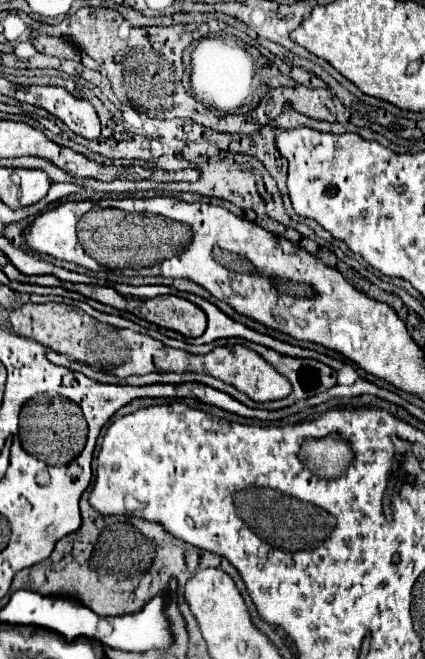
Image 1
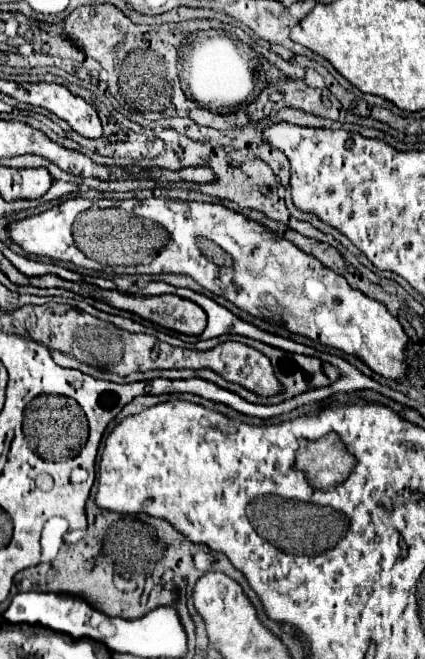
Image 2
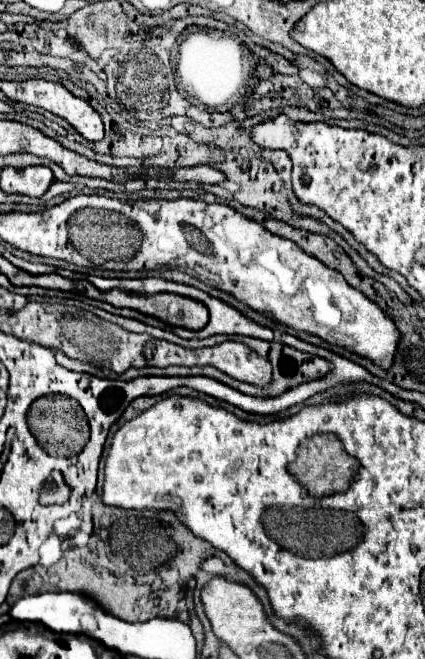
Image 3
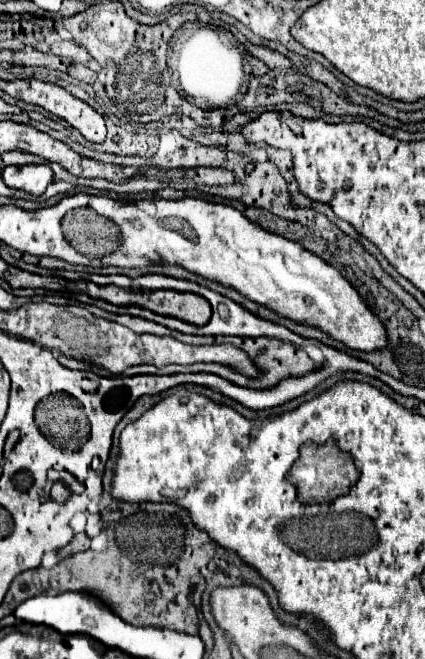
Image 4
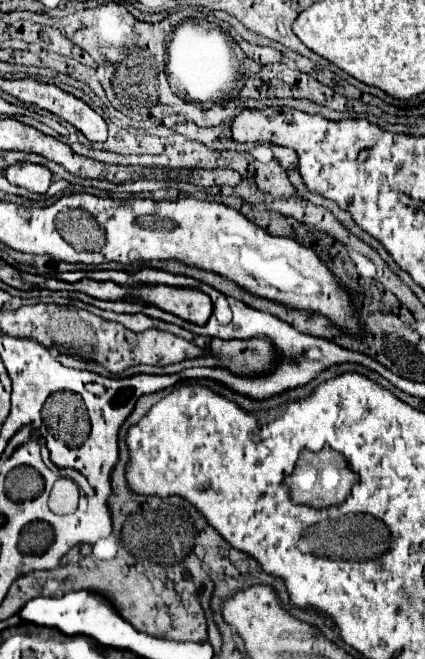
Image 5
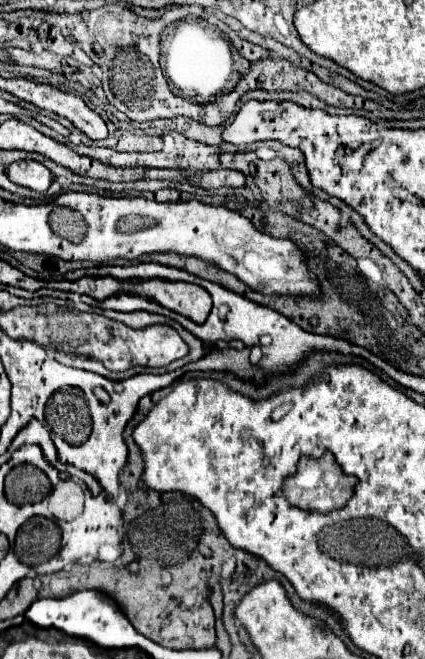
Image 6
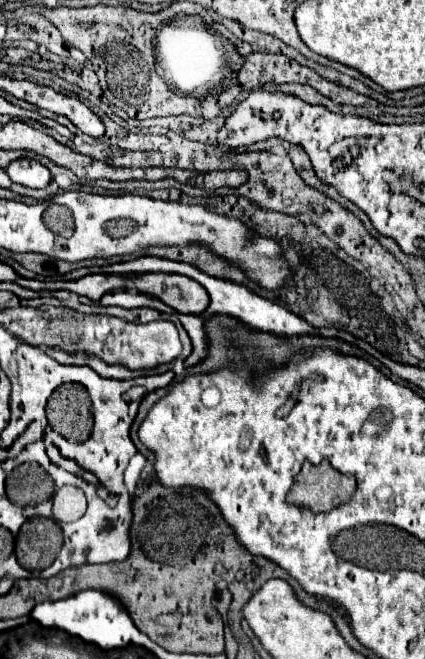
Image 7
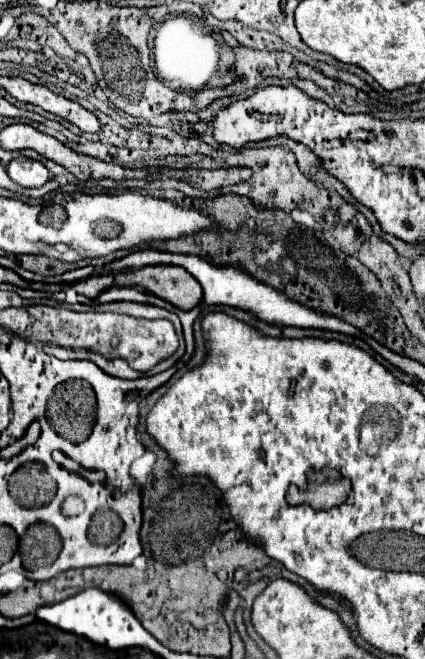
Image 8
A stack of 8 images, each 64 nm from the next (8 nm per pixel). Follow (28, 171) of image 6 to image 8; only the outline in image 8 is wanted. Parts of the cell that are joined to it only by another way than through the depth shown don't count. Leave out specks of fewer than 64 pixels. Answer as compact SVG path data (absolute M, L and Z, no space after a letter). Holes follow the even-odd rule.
M20 156L20 158L12 160L6 170L8 170L10 178L16 184L26 186L26 188L40 188L40 186L44 186L50 180L48 168L42 162L30 160L26 156Z

